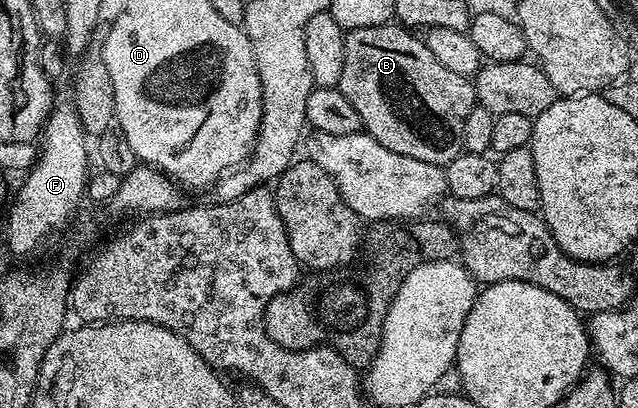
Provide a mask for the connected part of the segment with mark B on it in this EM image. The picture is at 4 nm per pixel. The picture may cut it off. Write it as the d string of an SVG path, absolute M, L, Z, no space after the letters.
M398 23L346 30L341 79L337 88L357 111L362 128L370 137L377 139L381 147L389 147L389 151L397 151L397 155L405 155L409 159L421 159L421 163L444 167L464 152L465 119L477 105L474 84L444 67L433 56L433 51L429 51L426 40L412 30Z

